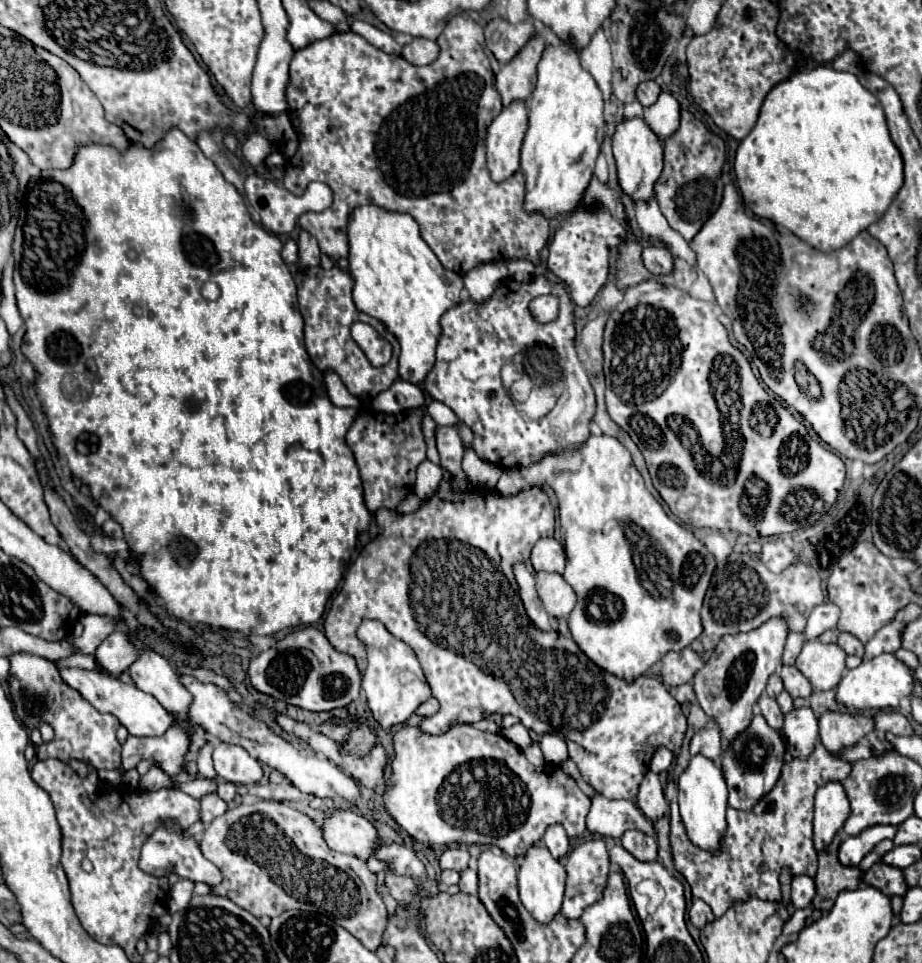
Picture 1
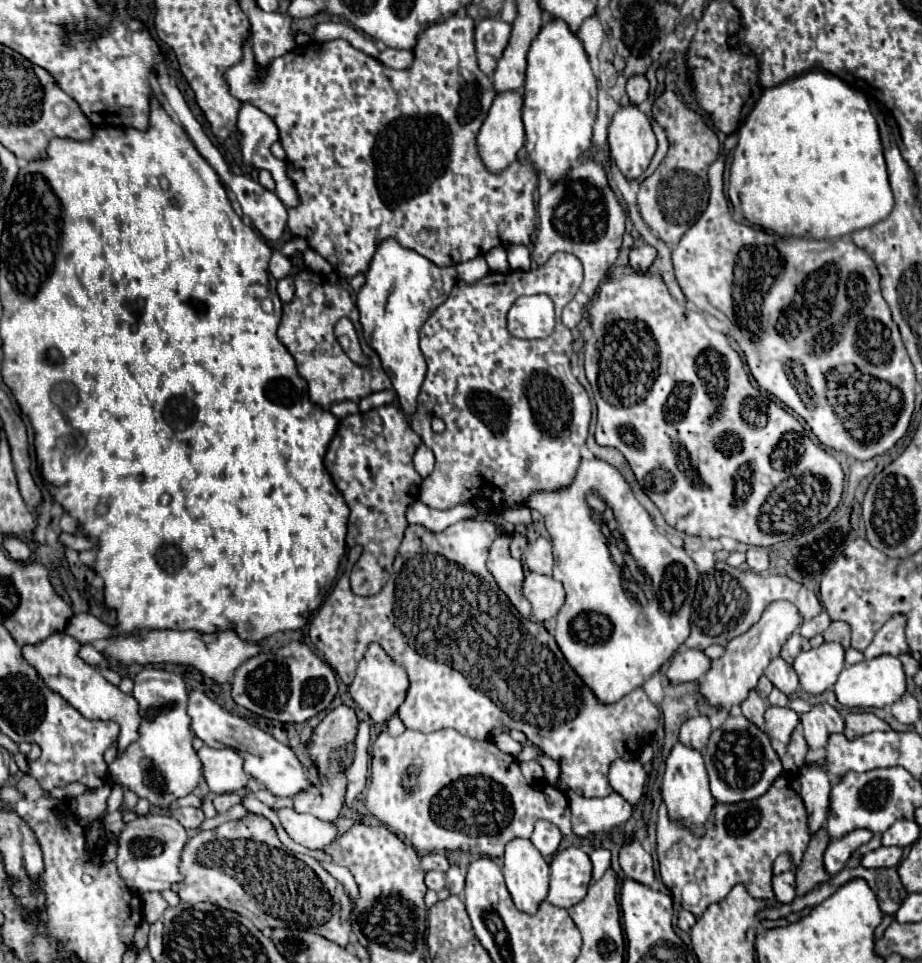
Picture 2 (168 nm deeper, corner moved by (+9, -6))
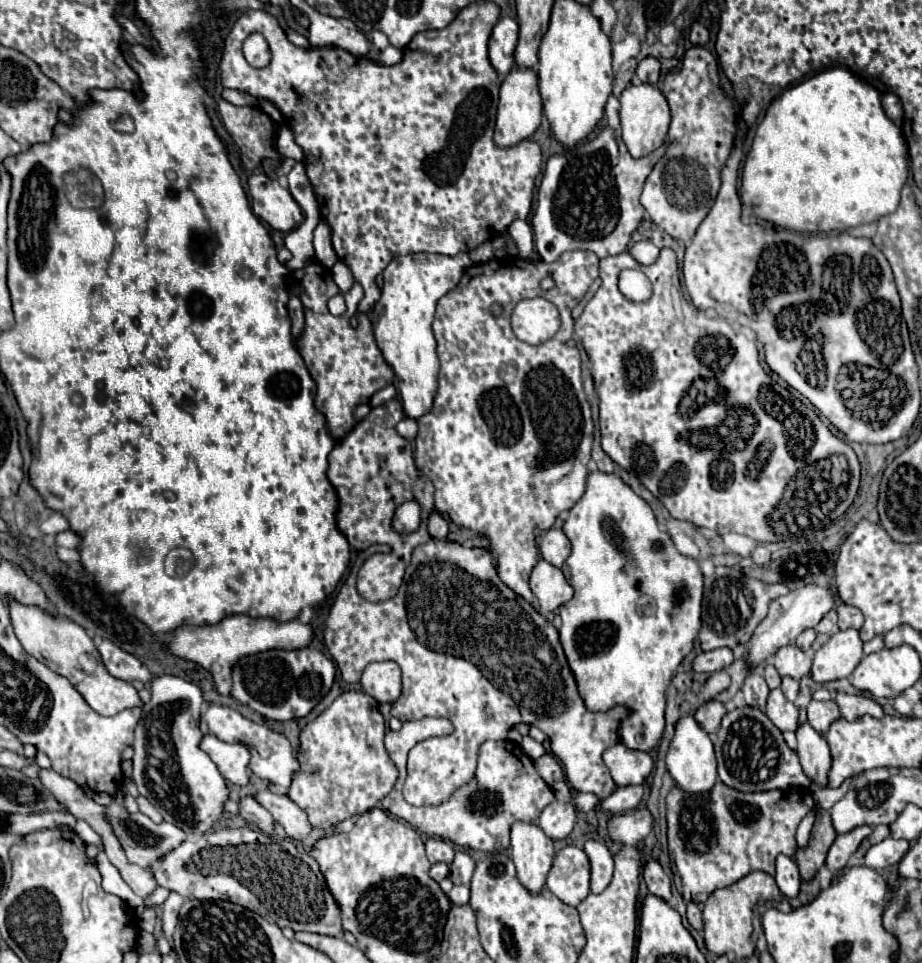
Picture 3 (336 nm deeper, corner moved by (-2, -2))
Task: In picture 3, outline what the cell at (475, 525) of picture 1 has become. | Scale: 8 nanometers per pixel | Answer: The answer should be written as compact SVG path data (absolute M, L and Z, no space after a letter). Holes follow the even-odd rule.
M431 539L419 547L413 549L413 559L405 571L405 577L403 577L403 585L399 587L399 593L391 599L385 599L385 601L379 601L379 603L371 603L367 599L363 599L359 593L357 593L356 582L357 575L367 558L375 553L389 553L391 548L388 545L372 545L369 548L358 552L355 562L352 564L349 575L345 579L345 583L341 585L339 589L339 595L335 599L335 603L332 604L329 615L325 621L325 629L323 629L323 639L325 639L325 645L329 649L329 653L333 655L333 659L337 661L339 665L339 671L343 675L343 679L347 683L359 682L363 669L371 661L385 661L385 659L393 659L401 671L403 671L403 693L401 697L395 701L395 709L391 709L391 715L401 719L401 721L415 721L415 719L423 719L423 717L447 717L455 731L453 735L449 737L433 737L433 739L425 739L421 743L417 743L408 754L407 760L407 776L403 785L403 797L407 803L411 805L439 805L441 801L445 801L457 787L465 785L473 773L475 773L475 765L477 765L477 751L479 751L479 745L487 739L491 740L505 740L507 739L509 730L518 723L527 723L527 725L535 725L539 727L551 741L551 751L555 753L555 757L563 763L563 769L565 769L565 775L567 775L567 783L571 789L575 791L583 791L583 793L595 793L599 799L605 799L613 793L613 789L617 787L609 769L603 765L603 751L607 751L611 745L617 745L619 743L619 725L625 717L631 715L631 711L627 707L613 707L605 713L591 713L581 695L579 695L579 689L577 689L577 681L575 681L575 675L567 663L567 657L563 653L563 647L561 647L561 641L559 641L559 631L553 627L553 623L549 623L543 615L539 615L533 607L529 607L529 603L519 597L517 593L513 593L505 583L501 583L501 579L497 577L497 569L495 569L495 561L493 561L493 553L489 549L483 549L483 547L463 547L461 543L457 541L445 541L445 539Z

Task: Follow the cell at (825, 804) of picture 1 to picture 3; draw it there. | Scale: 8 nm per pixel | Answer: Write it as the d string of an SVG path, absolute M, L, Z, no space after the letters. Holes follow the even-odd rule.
M809 723L797 729L797 755L809 781L827 787L827 773L831 769L829 745Z

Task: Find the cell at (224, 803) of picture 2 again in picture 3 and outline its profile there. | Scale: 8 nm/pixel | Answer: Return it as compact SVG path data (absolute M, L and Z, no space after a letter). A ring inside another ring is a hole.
M247 795L247 797L239 799L239 815L245 821L255 823L263 833L273 835L273 817L271 817L271 813L267 813L267 809L263 809L263 805L259 805L259 801L255 801L253 795Z

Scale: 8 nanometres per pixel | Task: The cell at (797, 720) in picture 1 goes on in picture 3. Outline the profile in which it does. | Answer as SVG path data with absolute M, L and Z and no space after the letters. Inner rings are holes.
M773 689L767 699L767 709L765 715L779 727L781 731L795 731L799 727L799 709L789 703L781 689Z

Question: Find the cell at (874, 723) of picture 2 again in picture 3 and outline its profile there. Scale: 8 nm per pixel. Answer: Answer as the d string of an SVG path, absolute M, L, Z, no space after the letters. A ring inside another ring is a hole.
M837 693L837 705L841 709L841 715L847 721L857 721L863 715L871 715L871 717L885 717L883 707L879 703L875 703L873 699L865 697L865 695L847 695L847 693Z

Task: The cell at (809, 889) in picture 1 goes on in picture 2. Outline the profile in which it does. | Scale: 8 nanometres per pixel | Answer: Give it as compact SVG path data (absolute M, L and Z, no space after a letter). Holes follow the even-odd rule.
M786 871L772 877L772 891L780 903L792 903L796 897L796 881L794 873Z

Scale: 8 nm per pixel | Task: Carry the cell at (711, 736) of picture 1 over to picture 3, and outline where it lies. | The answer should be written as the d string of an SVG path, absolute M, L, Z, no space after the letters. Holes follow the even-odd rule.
M709 701L709 703L705 703L697 709L695 721L701 725L701 729L705 733L713 735L713 733L717 733L723 715L725 715L725 705L719 703L719 701Z

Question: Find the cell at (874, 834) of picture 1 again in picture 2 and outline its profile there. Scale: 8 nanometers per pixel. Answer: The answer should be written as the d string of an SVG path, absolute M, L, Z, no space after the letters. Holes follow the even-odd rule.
M854 829L848 835L840 837L840 839L832 839L828 849L824 851L824 869L828 875L836 875L846 861L850 859L850 855L864 843L868 843L872 837L872 833L868 829Z

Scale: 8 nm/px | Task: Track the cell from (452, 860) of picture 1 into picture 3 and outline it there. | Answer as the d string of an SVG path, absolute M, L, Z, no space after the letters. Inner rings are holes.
M429 839L427 843L425 843L425 847L427 847L427 859L431 861L431 863L451 863L453 861L453 857L455 857L455 849L453 849L453 845L451 843L447 843L447 841L441 841L441 839Z

